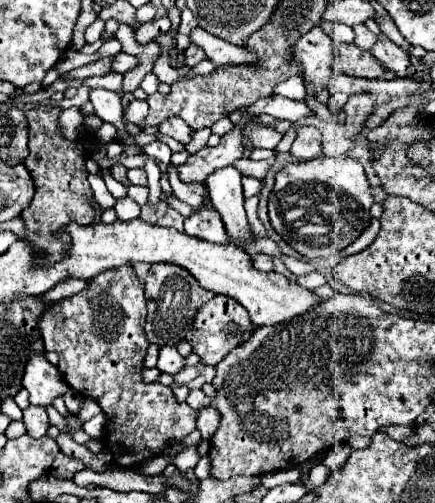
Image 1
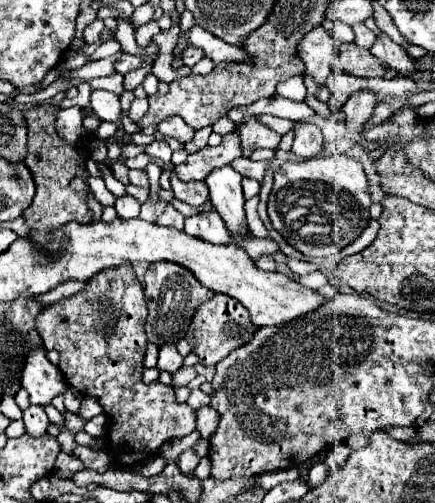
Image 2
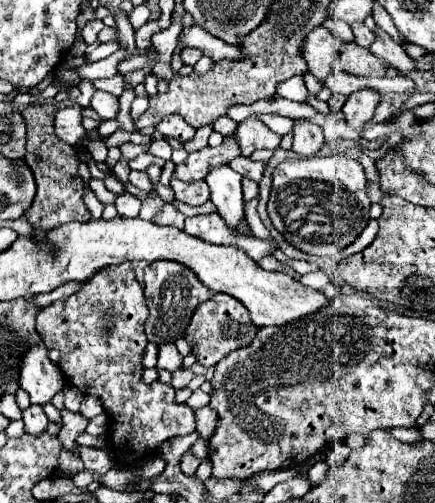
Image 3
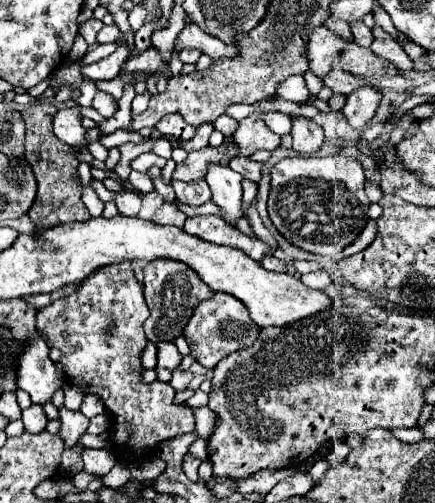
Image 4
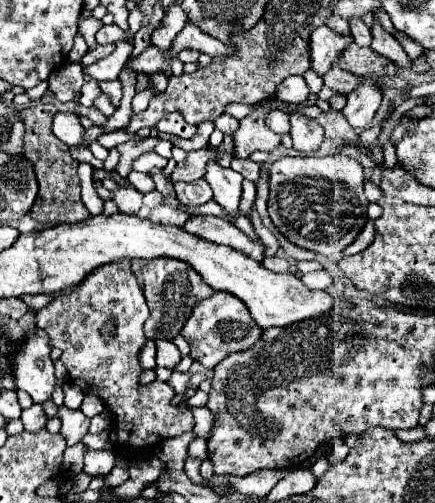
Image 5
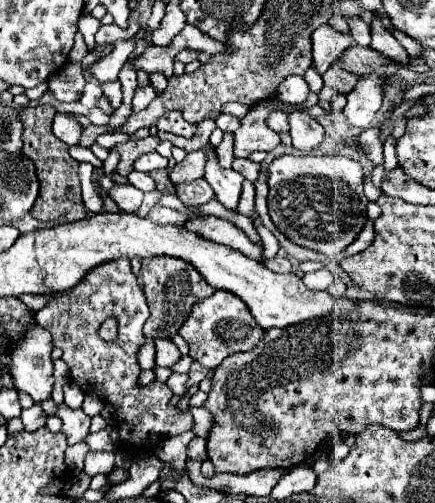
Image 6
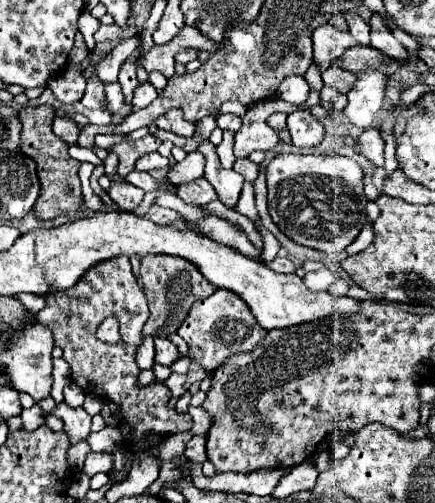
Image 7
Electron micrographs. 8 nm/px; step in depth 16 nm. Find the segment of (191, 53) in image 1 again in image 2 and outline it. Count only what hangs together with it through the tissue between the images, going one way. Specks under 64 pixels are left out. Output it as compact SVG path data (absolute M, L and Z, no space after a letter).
M188 46L184 52L182 52L182 62L186 64L186 66L194 66L196 62L200 62L204 58L204 52L200 50L200 48L196 48L196 46Z

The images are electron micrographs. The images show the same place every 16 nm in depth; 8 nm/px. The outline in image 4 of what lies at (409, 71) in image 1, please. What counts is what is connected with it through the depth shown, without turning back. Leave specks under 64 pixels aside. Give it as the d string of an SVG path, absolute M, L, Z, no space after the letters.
M380 26L374 28L374 42L372 42L370 50L372 50L376 56L388 60L392 66L396 66L396 68L402 70L402 72L408 72L408 70L414 68L414 62L412 62L410 56L404 52L404 48L402 48L390 34L386 34Z

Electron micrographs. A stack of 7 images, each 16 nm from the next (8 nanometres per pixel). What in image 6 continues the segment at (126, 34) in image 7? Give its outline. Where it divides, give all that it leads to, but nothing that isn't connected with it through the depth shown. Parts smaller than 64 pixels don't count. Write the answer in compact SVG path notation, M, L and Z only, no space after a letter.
M132 11L130 14L135 14L135 21L130 21L129 27L126 30L122 30L114 23L111 25L102 25L95 34L96 43L112 43L119 39L125 40L134 37L140 28L138 24L140 15L136 11Z

